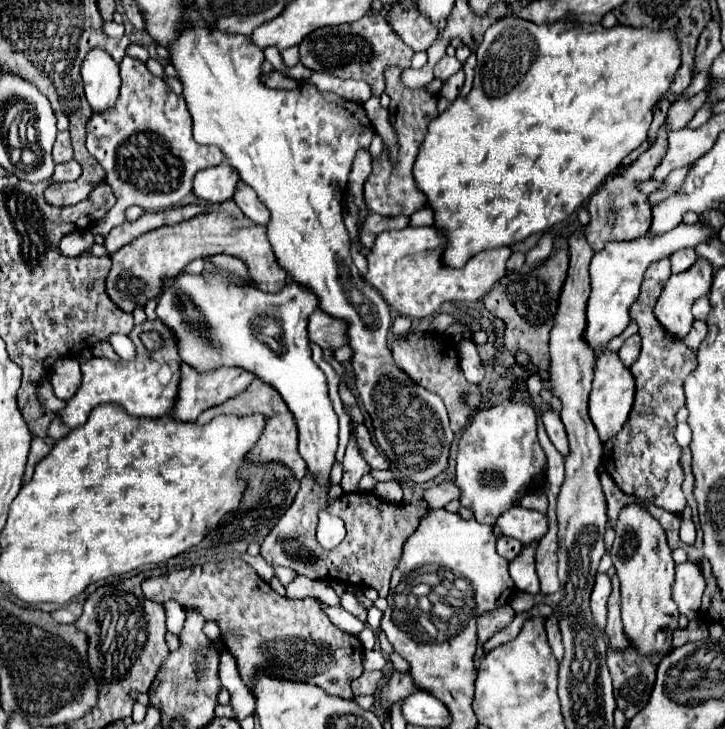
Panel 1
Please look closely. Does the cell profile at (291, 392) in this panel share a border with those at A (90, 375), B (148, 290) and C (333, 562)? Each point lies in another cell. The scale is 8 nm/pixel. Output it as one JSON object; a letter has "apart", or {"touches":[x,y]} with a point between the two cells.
{"A":{"touches":[173,336]},"B":{"touches":[269,292]},"C":{"touches":[313,476]}}

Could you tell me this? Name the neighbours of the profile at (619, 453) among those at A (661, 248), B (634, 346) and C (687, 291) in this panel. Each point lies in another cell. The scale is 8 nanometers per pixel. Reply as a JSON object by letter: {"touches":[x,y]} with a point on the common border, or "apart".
{"A":{"touches":[641,283]},"B":{"touches":[640,348]},"C":{"touches":[656,318]}}

